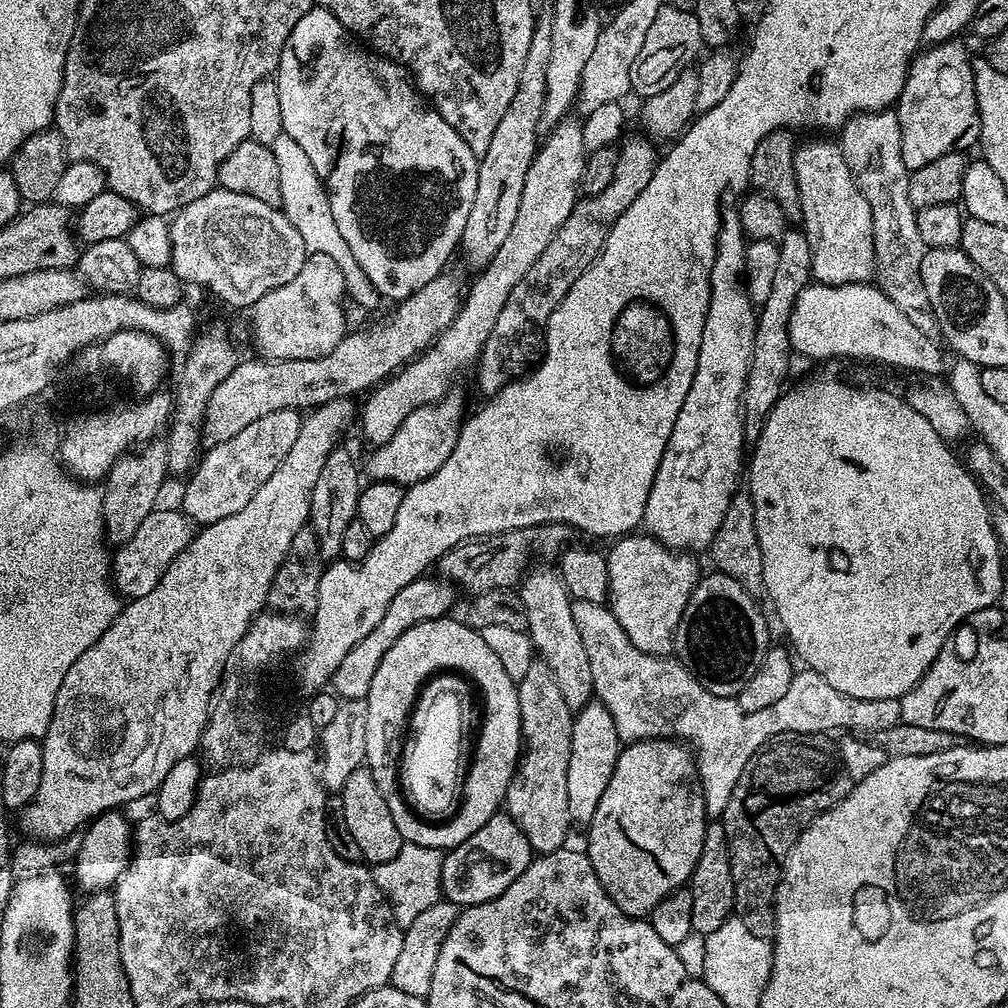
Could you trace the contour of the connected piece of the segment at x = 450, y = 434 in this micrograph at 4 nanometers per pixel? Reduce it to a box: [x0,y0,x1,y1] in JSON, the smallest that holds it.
[368,390,465,486]

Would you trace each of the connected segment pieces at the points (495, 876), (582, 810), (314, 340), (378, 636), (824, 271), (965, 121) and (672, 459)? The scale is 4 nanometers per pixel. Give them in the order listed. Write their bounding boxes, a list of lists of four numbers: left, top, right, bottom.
[[440,811,534,909],[566,698,622,826],[251,254,346,360],[330,574,457,700],[794,140,876,284],[894,40,980,172],[643,211,758,550]]

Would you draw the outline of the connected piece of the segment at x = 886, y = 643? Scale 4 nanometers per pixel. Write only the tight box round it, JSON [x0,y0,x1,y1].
[746,380,1006,700]

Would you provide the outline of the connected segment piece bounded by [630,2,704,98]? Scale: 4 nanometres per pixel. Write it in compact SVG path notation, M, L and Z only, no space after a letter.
M671 2L665 3L655 15L654 23L650 25L638 58L634 58L634 66L630 70L632 92L640 95L640 98L662 94L662 90L670 86L672 77L678 72L683 72L701 55L700 48L702 49L703 44L704 39L698 30L698 18L694 12L678 10Z

